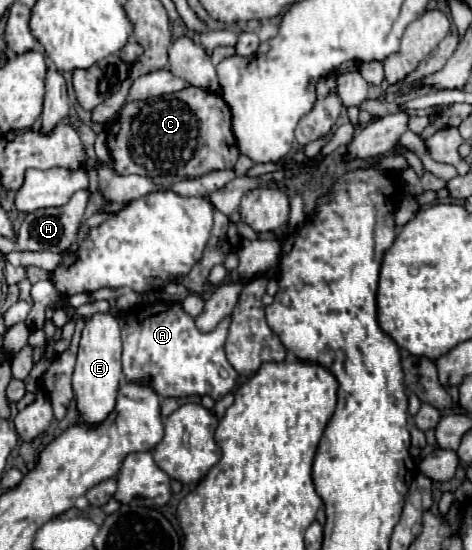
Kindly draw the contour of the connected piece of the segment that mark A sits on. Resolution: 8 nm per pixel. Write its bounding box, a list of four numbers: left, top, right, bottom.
[118,303,236,399]

